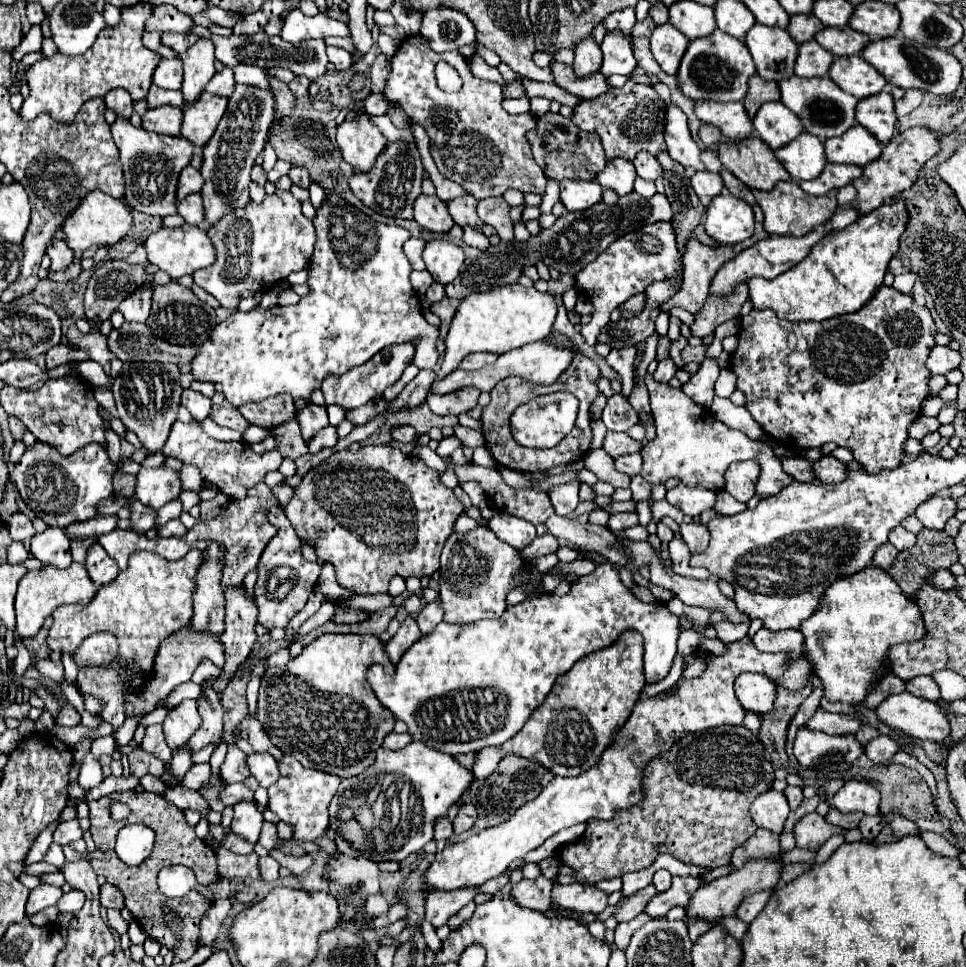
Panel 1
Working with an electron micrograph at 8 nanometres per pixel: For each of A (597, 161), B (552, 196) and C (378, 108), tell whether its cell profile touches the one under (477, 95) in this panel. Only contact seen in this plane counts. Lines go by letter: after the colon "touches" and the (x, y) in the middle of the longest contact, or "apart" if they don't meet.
A: touches (532, 154)
B: touches (545, 186)
C: touches (386, 98)

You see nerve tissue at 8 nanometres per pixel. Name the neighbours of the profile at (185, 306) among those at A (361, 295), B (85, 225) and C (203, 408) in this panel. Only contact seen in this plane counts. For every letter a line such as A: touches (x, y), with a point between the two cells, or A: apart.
A: touches (209, 335)
B: apart
C: apart

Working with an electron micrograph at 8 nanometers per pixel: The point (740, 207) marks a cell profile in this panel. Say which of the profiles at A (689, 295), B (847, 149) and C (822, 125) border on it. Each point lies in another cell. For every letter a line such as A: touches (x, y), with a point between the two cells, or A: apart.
A: touches (735, 243)
B: apart
C: apart

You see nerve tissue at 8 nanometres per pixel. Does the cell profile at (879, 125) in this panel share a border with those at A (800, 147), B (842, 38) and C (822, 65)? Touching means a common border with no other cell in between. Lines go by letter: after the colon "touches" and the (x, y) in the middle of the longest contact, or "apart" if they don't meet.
A: apart
B: apart
C: apart

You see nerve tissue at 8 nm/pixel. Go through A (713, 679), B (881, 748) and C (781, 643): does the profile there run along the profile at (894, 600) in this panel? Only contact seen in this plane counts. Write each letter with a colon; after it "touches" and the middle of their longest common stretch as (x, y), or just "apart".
A: touches (810, 662)
B: apart
C: touches (803, 640)

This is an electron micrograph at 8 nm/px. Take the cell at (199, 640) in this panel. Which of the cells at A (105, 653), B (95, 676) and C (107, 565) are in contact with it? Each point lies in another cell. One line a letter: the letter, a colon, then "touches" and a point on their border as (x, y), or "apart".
A: apart
B: touches (153, 668)
C: apart

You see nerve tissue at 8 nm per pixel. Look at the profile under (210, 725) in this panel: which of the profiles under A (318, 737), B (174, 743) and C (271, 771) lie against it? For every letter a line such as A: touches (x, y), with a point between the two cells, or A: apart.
A: apart
B: touches (200, 722)
C: apart

